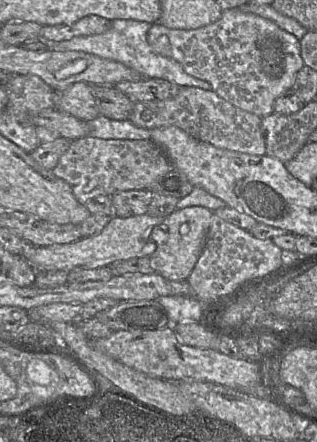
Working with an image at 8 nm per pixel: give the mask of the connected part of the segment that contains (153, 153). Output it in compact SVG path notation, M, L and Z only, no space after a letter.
M85 136L72 140L52 172L68 183L77 201L85 205L100 195L111 196L121 191L149 189L153 181L172 169L163 149L150 139L101 139Z

